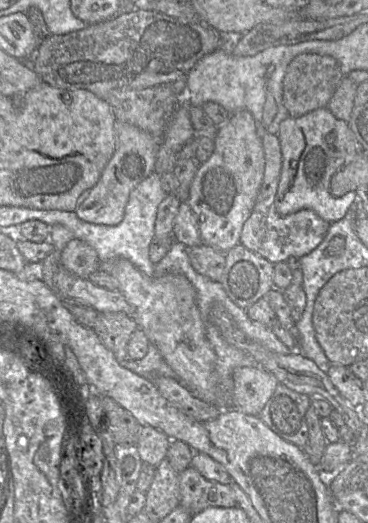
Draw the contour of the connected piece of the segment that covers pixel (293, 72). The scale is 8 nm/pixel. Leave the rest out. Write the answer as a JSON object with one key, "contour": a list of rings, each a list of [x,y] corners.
{"contour":[[[304,53],[288,65],[283,79],[283,104],[291,117],[301,117],[311,111],[327,107],[335,90],[344,78],[339,62],[327,55]]]}

